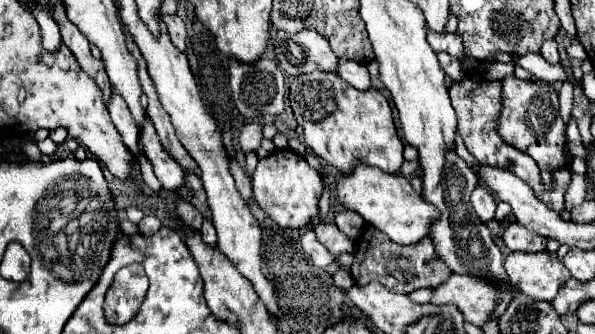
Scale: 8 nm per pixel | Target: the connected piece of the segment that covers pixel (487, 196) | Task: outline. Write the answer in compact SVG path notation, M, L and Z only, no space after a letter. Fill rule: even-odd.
M478 186L474 192L472 192L472 206L474 206L474 212L478 214L478 218L482 222L488 222L494 218L494 212L496 212L496 198L484 188L484 186Z

